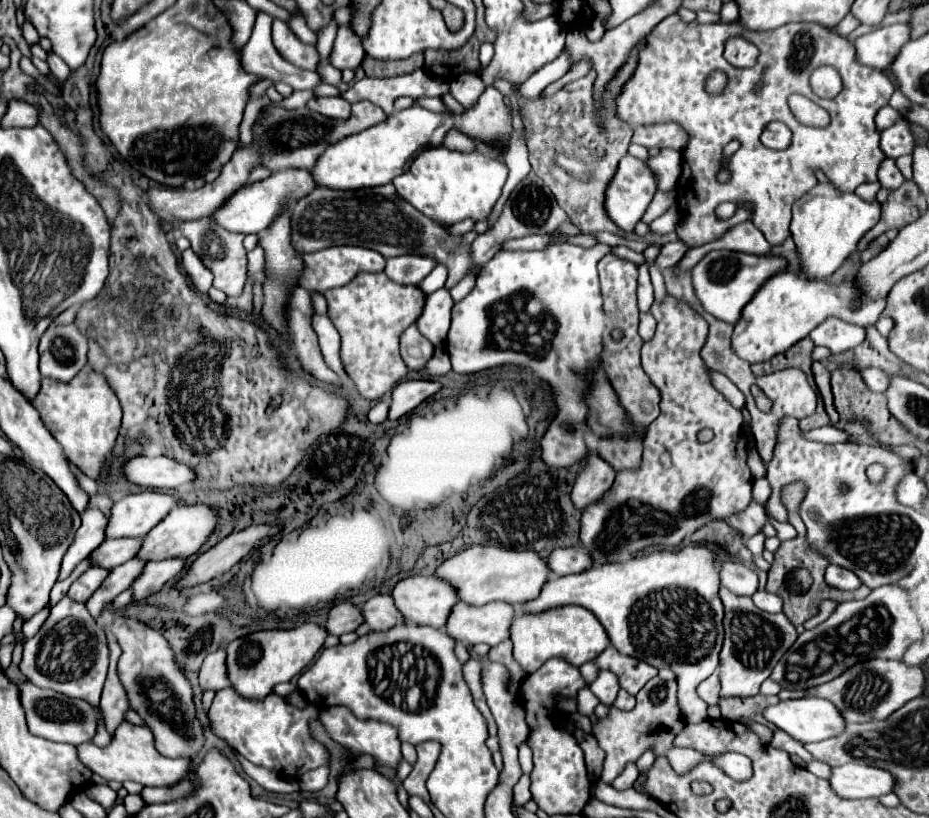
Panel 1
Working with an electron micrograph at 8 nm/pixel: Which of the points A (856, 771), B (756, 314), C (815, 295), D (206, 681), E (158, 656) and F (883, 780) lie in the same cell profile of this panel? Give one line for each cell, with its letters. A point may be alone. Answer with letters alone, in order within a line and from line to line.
A F
B C
D
E

